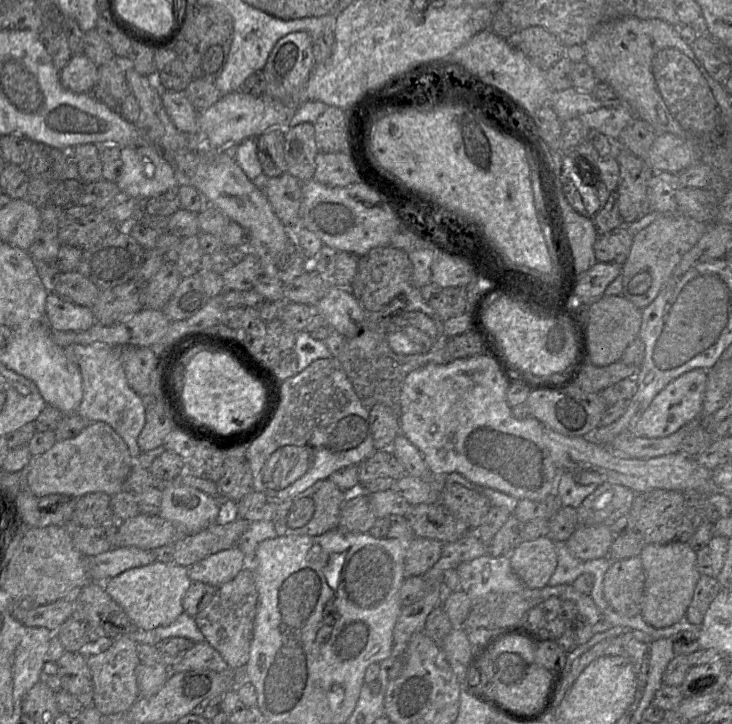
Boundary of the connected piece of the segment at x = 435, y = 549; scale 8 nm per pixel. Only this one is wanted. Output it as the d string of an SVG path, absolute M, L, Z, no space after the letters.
M414 537L406 548L405 578L423 576L439 560L443 543L438 540Z

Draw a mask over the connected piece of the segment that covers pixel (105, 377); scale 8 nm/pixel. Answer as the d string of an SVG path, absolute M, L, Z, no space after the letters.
M93 343L93 344L71 344L67 347L65 347L65 351L67 356L70 358L70 360L77 364L81 377L82 377L82 387L83 387L83 395L82 400L76 410L76 413L78 413L81 417L86 419L89 423L94 422L104 422L108 424L110 427L113 428L113 430L123 439L125 444L128 447L129 454L133 459L137 459L137 457L140 455L141 450L138 446L137 439L142 431L144 424L145 424L145 404L143 402L143 399L141 396L139 396L136 392L133 391L133 389L129 386L125 371L123 368L122 360L121 360L121 349L122 347L133 347L133 346L110 346L104 343Z

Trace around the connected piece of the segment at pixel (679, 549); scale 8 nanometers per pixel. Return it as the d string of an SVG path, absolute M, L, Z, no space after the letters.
M687 542L645 544L640 558L645 574L641 616L654 628L679 622L686 614L700 573L696 568L696 551Z

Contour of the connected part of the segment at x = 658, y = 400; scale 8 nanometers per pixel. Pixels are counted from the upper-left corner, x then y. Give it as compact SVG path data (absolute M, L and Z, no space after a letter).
M696 368L685 372L670 383L668 383L651 401L649 406L641 411L634 420L631 430L635 435L647 438L663 438L677 432L684 425L696 421L701 414L704 392L707 382L707 370Z

